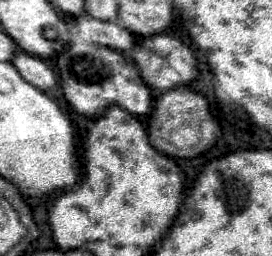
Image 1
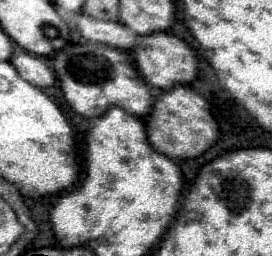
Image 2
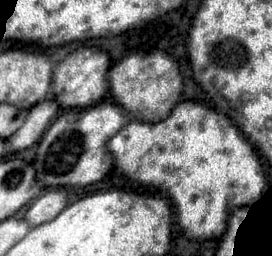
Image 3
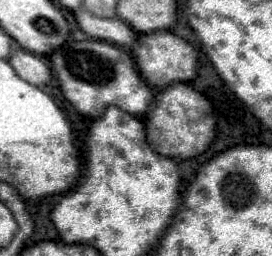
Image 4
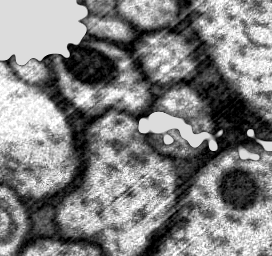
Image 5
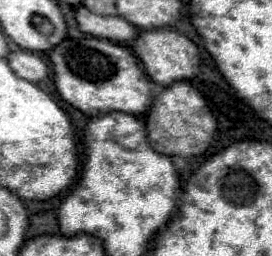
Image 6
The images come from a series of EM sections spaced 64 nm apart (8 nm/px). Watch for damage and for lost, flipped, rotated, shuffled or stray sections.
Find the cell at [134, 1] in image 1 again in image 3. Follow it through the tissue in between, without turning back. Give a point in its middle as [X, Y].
[23, 77]

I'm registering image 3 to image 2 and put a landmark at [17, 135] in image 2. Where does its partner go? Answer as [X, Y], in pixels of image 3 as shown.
[104, 243]

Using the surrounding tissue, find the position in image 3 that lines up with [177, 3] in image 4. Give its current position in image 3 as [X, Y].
[31, 49]

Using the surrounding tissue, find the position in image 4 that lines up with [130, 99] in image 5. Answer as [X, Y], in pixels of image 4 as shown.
[130, 99]

